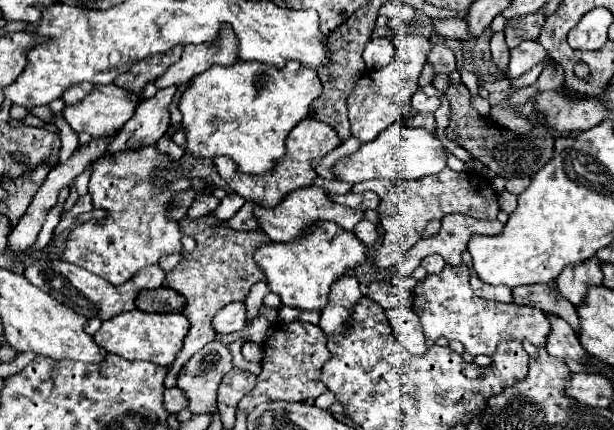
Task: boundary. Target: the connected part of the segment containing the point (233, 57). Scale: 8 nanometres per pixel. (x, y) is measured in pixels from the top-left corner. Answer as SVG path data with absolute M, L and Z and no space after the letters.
M221 29L221 45L195 45L185 47L181 59L173 63L163 75L155 79L157 89L165 89L171 85L185 85L193 75L203 73L211 65L233 65L237 61L237 41L233 41L233 33L229 29Z

